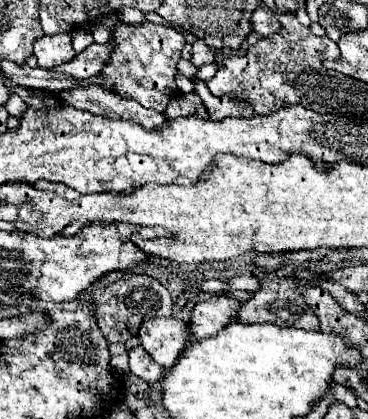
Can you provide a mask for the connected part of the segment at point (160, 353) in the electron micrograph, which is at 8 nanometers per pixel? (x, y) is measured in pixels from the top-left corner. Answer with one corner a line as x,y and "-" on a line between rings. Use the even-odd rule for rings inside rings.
175,316
153,318
139,328
137,336
141,340
141,346
153,356
157,364
171,368
185,348
185,342
189,338
189,324
191,322
179,320

